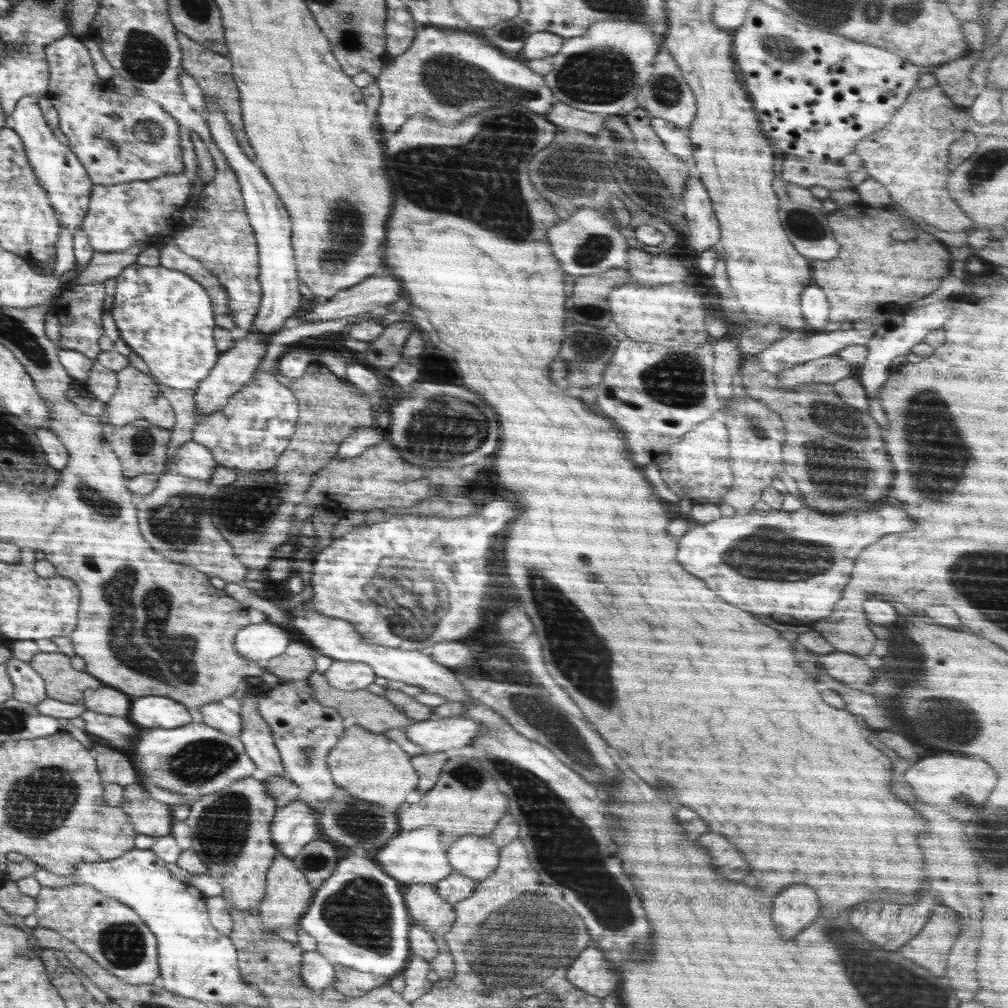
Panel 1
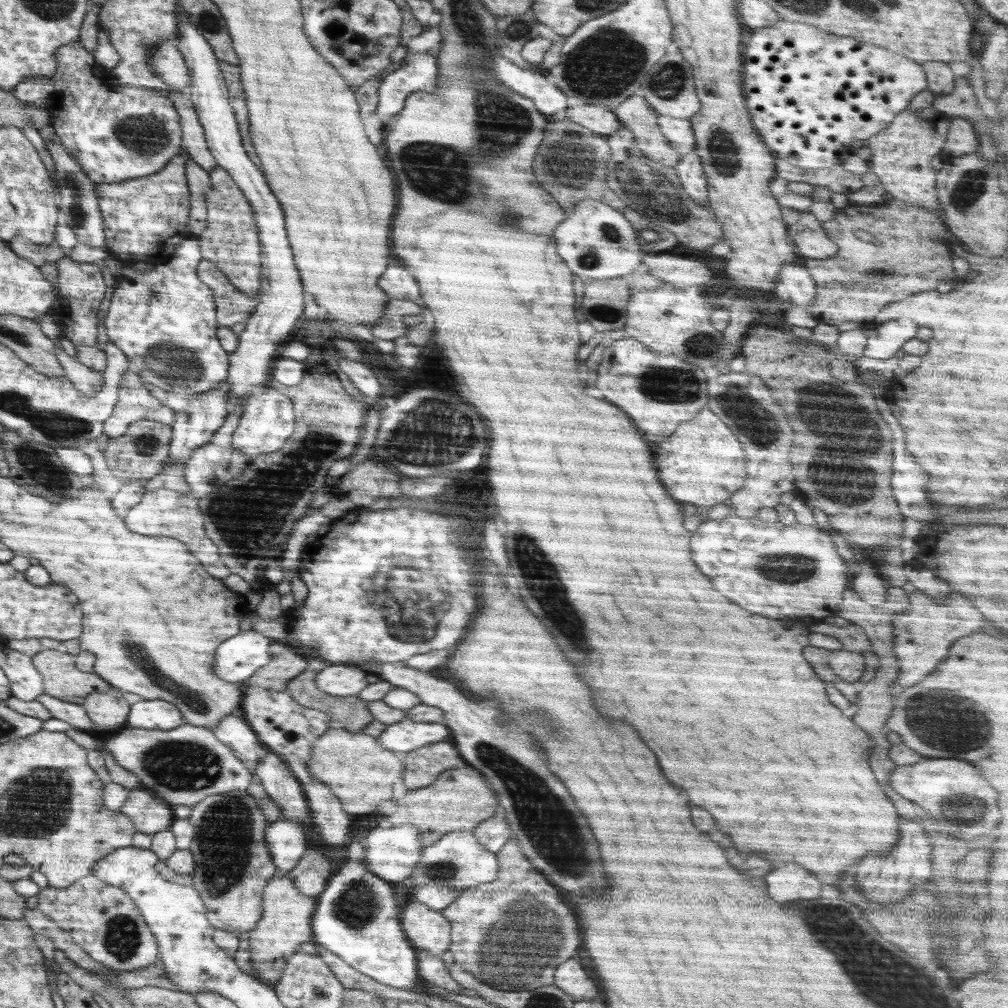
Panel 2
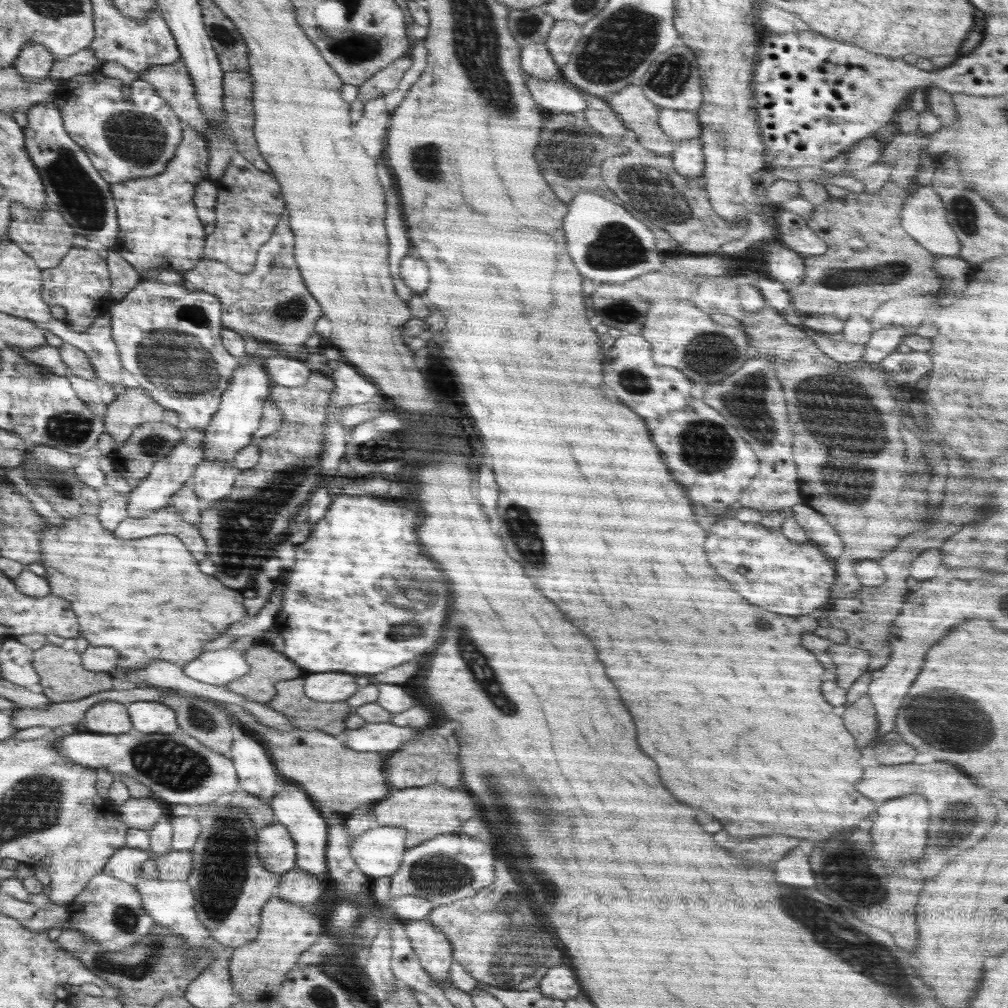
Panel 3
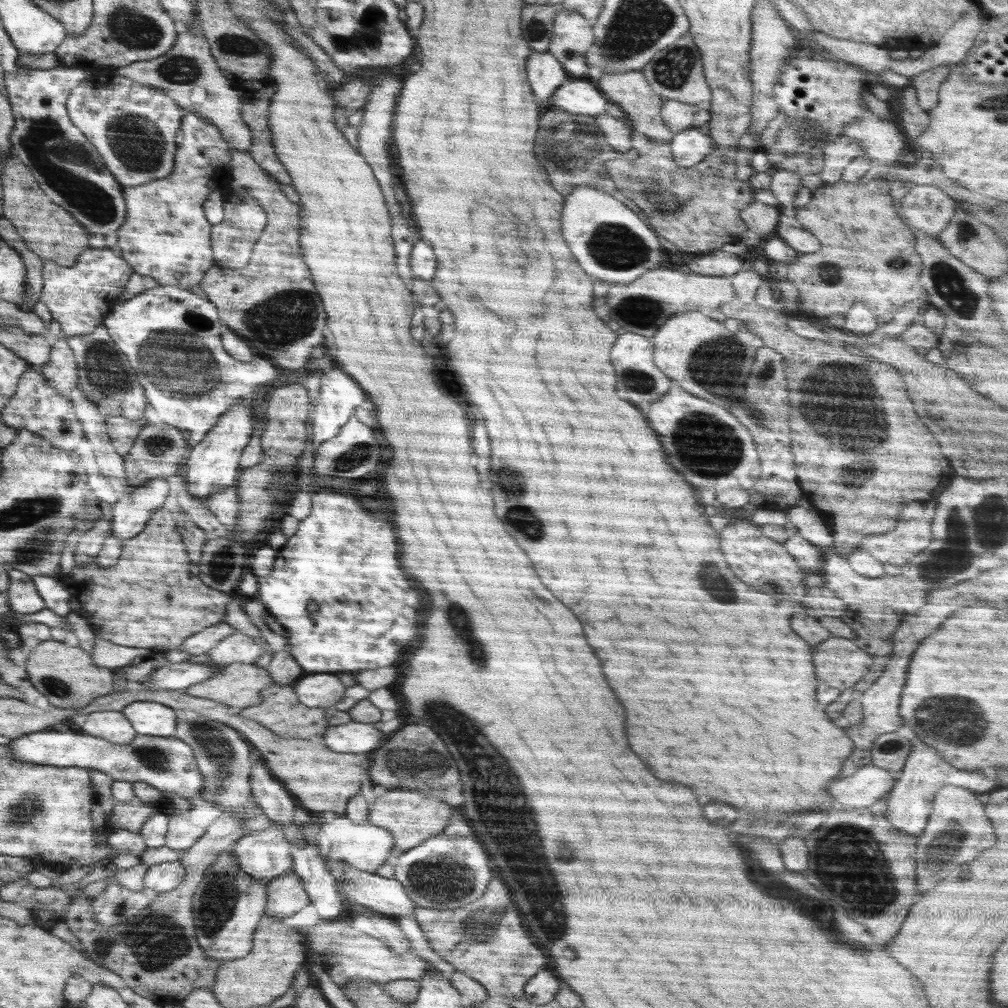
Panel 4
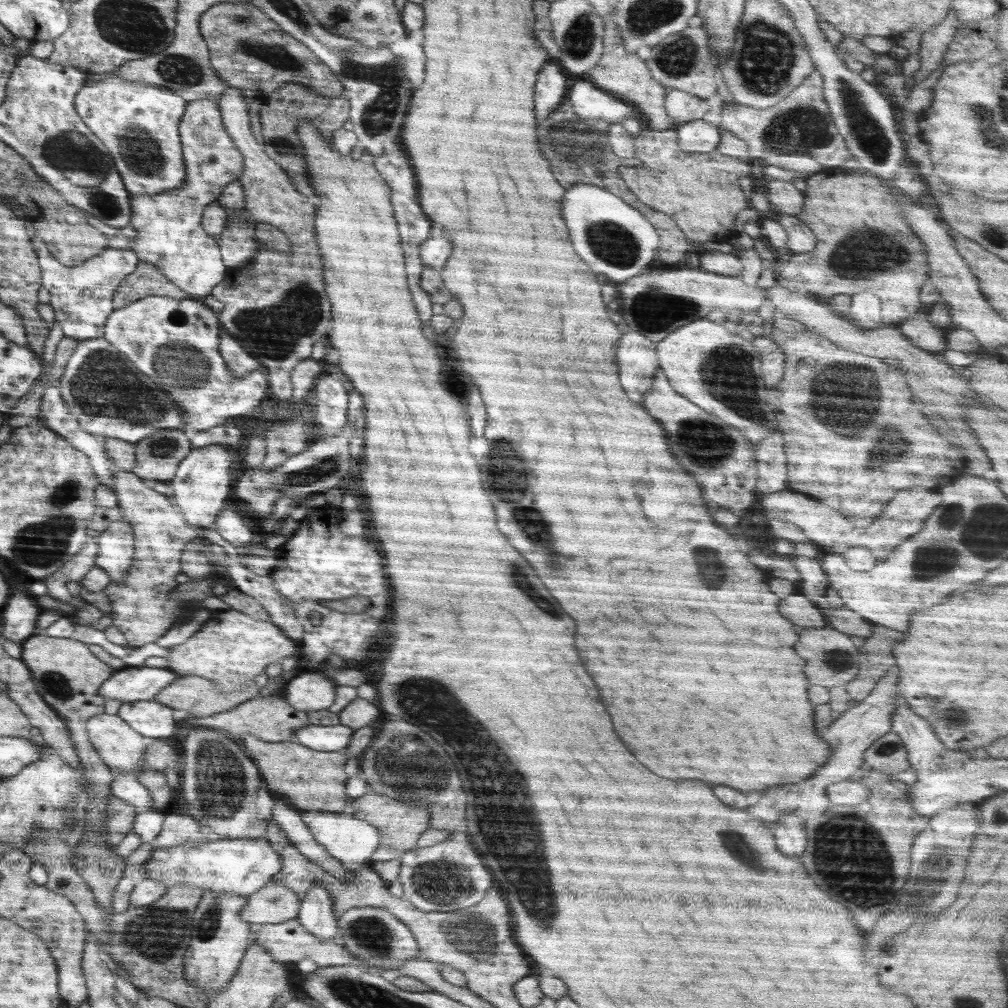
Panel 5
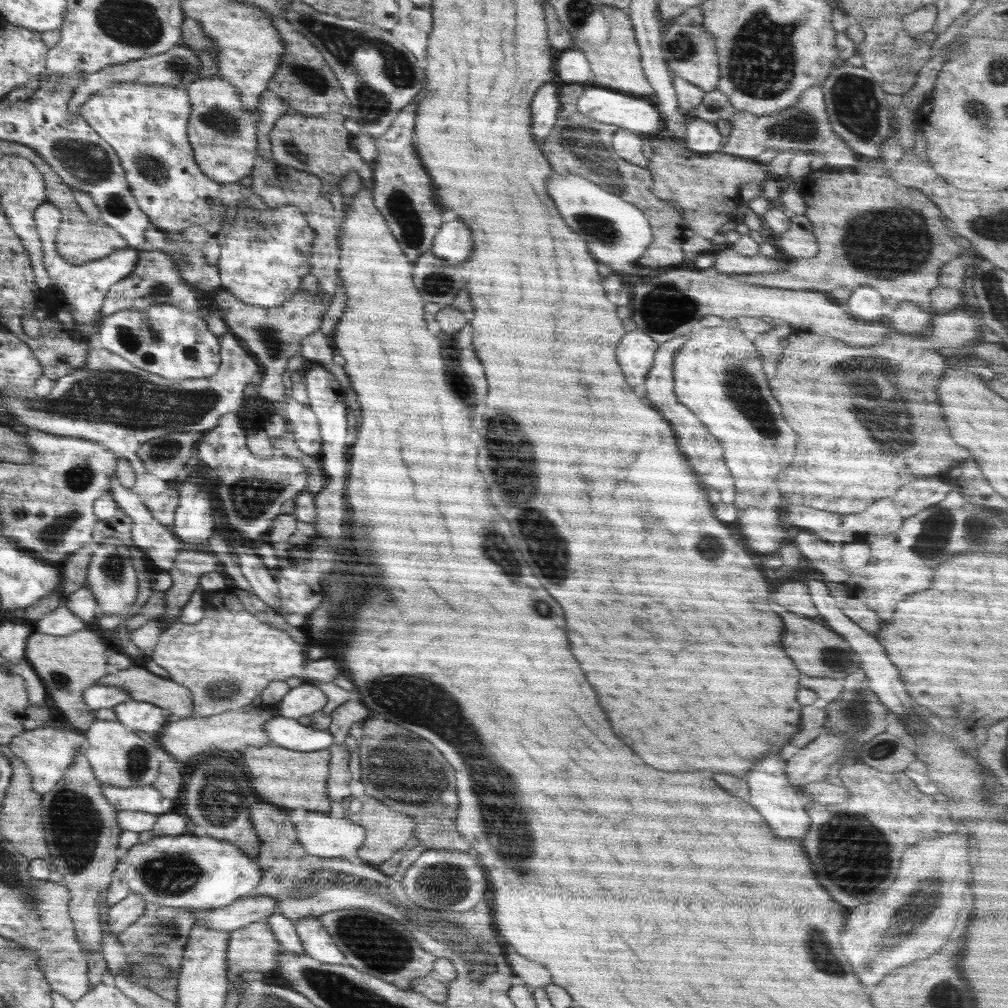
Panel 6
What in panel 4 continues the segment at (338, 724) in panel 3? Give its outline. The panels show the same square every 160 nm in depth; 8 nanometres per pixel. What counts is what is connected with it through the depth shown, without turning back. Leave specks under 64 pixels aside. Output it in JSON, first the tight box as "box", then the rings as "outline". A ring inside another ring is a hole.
{"box":[239,684,332,740],"outline":[[[272,684],[262,690],[259,695],[261,701],[254,706],[239,709],[239,715],[242,718],[259,722],[282,738],[312,740],[313,738],[319,738],[324,731],[327,731],[328,727],[332,727],[327,723],[325,709],[308,708],[300,704],[293,685],[274,686]]]}

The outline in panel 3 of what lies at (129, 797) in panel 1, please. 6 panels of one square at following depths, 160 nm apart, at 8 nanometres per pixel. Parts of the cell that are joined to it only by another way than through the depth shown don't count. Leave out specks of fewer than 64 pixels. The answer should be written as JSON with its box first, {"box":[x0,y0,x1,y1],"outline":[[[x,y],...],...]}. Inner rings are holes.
{"box":[115,797,168,831],"outline":[[[131,797],[121,805],[115,806],[118,818],[127,824],[130,829],[148,831],[158,820],[168,814],[164,814],[164,804],[158,798],[134,798]]]}

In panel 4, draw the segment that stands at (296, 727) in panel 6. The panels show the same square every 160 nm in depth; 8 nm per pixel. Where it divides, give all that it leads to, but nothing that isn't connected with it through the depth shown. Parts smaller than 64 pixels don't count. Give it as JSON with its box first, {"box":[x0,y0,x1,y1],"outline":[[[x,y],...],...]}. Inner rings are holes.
{"box":[319,721,393,753],"outline":[[[350,721],[328,727],[319,738],[334,752],[370,753],[393,733],[380,732],[373,723]]]}

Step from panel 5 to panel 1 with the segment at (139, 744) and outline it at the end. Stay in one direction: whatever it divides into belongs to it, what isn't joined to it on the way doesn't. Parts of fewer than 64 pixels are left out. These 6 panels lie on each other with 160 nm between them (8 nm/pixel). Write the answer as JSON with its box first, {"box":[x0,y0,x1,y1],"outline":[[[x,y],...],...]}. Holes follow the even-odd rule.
{"box":[85,686,134,717],"outline":[[[101,686],[102,688],[86,691],[85,707],[100,714],[127,717],[134,704],[133,698],[121,690],[114,690],[115,687]]]}

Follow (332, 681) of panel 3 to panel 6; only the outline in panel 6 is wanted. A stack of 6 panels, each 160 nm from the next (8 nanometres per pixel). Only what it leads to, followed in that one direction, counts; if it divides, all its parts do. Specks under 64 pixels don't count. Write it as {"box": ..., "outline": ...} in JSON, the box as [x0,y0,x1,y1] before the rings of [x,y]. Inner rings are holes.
{"box":[276,681,327,719],"outline":[[[304,681],[300,686],[291,688],[276,709],[284,718],[299,719],[301,716],[320,711],[326,701],[327,696],[317,685]]]}

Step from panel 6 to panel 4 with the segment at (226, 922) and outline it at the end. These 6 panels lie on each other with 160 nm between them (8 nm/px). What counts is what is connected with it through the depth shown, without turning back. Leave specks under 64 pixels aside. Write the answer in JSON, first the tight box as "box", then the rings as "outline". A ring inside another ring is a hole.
{"box":[265,872,310,918],"outline":[[[294,872],[273,878],[267,884],[265,912],[273,918],[286,918],[310,904],[302,879]]]}

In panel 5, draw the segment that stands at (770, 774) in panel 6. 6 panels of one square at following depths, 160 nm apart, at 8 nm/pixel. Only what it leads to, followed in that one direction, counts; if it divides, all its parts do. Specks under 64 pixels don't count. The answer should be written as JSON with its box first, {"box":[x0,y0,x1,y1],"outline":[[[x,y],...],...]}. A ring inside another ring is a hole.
{"box":[772,816,806,856],"outline":[[[788,816],[788,818],[782,818],[780,822],[772,824],[772,834],[776,836],[778,850],[788,856],[802,854],[806,848],[804,820],[798,816]]]}

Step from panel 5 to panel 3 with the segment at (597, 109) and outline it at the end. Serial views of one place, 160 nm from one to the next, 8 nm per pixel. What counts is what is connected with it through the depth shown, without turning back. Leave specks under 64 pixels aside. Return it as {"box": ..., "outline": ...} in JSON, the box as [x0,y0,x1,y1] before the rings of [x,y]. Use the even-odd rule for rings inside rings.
{"box":[526,76,587,114],"outline":[[[530,76],[526,80],[534,100],[552,114],[579,113],[587,109],[584,91],[568,81],[538,80]]]}

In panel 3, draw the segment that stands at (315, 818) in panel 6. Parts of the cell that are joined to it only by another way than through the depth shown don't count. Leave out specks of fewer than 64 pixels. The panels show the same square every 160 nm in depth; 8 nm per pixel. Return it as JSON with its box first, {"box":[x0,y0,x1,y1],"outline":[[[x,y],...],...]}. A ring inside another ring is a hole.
{"box":[350,826,406,879],"outline":[[[378,826],[355,839],[350,837],[350,854],[358,868],[372,879],[392,876],[402,862],[406,829],[401,826]]]}

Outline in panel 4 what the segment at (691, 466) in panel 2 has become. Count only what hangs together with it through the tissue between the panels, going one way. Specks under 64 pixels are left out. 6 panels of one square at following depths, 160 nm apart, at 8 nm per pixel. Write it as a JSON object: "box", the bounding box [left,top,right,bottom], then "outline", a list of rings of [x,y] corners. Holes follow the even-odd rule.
{"box":[648,382,760,508],"outline":[[[676,382],[672,388],[650,404],[648,420],[660,434],[660,442],[668,454],[668,462],[700,492],[706,500],[708,492],[720,496],[722,502],[714,502],[726,508],[740,508],[750,500],[750,488],[754,488],[760,476],[760,460],[754,450],[748,430],[724,408],[710,404],[686,392]]]}

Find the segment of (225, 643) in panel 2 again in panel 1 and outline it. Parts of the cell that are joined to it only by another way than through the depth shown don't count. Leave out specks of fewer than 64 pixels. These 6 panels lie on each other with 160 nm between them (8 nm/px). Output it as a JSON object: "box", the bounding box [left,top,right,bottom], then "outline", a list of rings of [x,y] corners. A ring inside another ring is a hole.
{"box":[234,622,294,666],"outline":[[[270,622],[250,624],[235,634],[234,646],[245,660],[253,660],[260,666],[282,654],[293,641],[294,633]]]}

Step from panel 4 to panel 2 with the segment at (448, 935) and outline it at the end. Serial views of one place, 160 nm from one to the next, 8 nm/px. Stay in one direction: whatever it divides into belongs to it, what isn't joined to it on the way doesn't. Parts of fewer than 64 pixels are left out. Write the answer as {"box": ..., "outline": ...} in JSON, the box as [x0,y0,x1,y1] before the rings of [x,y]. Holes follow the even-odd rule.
{"box":[441,839,580,990],"outline":[[[510,839],[497,853],[499,871],[490,883],[461,891],[441,913],[451,925],[451,946],[456,966],[472,974],[496,990],[536,990],[554,984],[558,964],[572,958],[580,946],[580,932],[570,908],[560,900],[560,892],[540,876],[527,856],[521,851],[518,840]]]}

